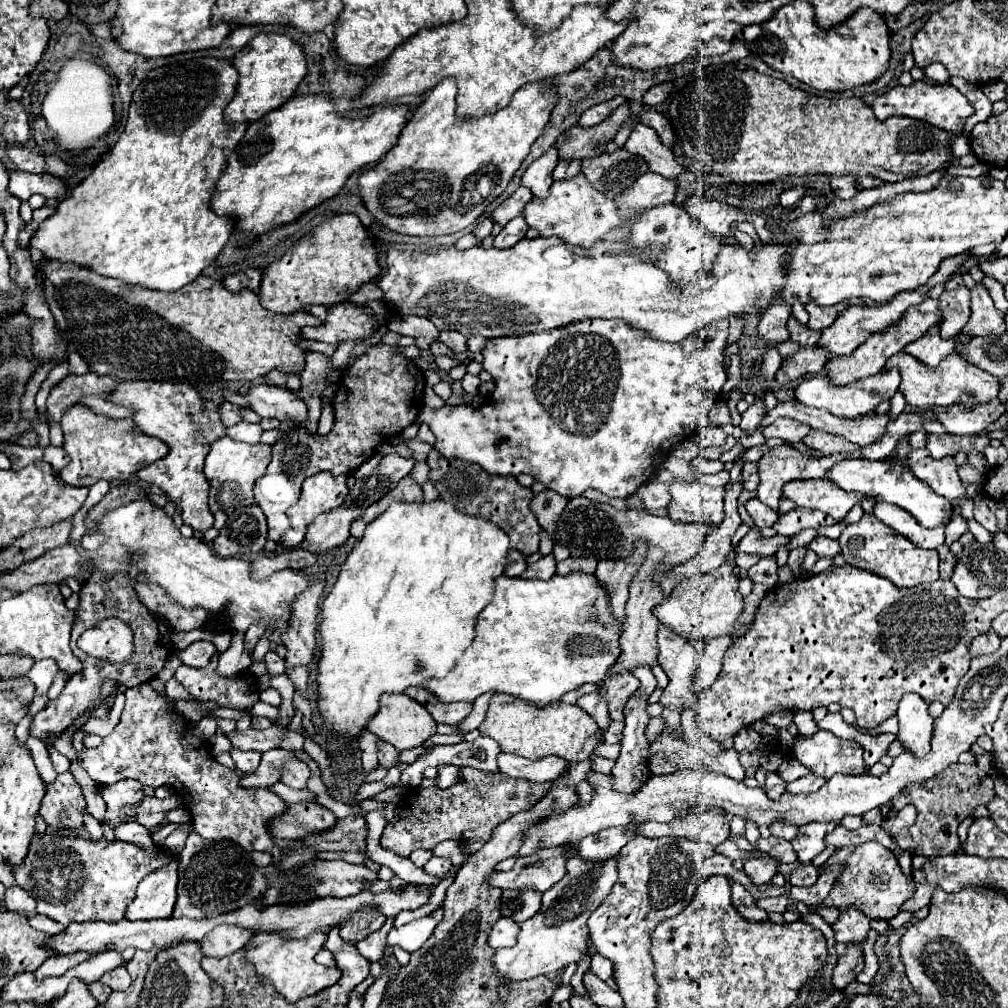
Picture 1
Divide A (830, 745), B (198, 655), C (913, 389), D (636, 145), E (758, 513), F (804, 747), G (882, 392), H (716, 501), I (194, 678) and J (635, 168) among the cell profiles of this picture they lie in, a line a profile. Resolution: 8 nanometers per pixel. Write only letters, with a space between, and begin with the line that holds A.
A F
B
C
D
E
G
H
I
J

